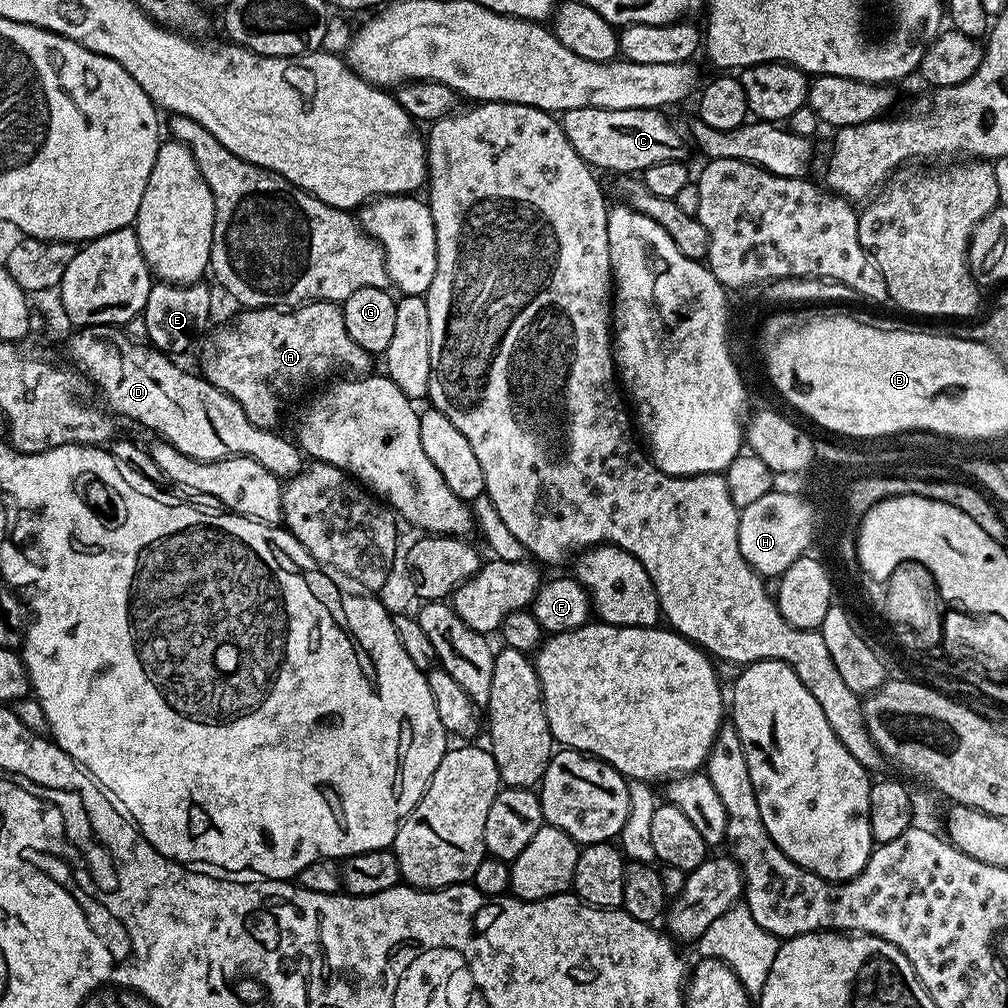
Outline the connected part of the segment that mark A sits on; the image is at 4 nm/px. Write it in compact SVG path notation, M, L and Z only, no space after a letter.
M314 300L293 307L291 310L278 308L250 308L241 311L241 316L233 324L211 333L212 341L204 352L202 375L218 390L230 394L238 406L246 412L246 418L259 428L275 429L280 415L284 412L284 400L292 400L303 388L316 384L319 380L327 381L335 368L349 368L352 374L364 374L374 360L373 353L362 350L346 330L344 310L339 303L330 300Z

